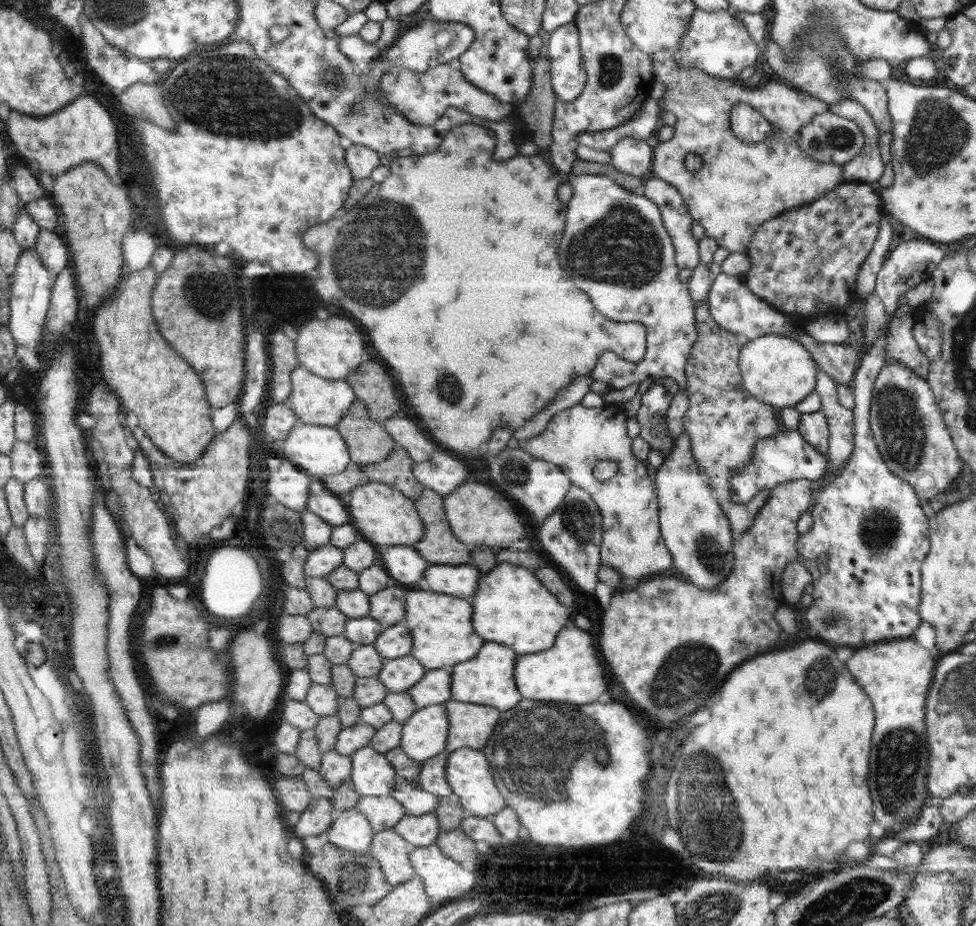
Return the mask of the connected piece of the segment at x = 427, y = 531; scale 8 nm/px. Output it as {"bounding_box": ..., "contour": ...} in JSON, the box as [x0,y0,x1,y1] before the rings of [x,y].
{"bounding_box":[412,488,472,564],"contour":[[[425,488],[414,504],[424,523],[422,538],[412,545],[420,556],[430,564],[470,564],[472,547],[453,535],[443,509],[443,496]]]}

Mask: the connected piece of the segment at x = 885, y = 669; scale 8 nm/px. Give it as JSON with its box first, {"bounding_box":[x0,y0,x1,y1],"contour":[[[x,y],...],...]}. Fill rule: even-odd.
{"bounding_box":[845,637,937,832],"contour":[[[908,637],[897,640],[888,640],[888,643],[875,643],[867,645],[862,649],[854,651],[854,655],[845,663],[847,669],[852,673],[854,680],[863,688],[863,691],[868,695],[868,698],[872,701],[873,711],[876,716],[876,726],[874,726],[874,732],[872,733],[872,752],[870,752],[870,774],[868,774],[868,784],[870,784],[870,794],[873,800],[873,813],[874,818],[885,828],[885,832],[898,832],[905,826],[908,826],[908,822],[915,820],[921,808],[924,807],[929,797],[927,791],[927,774],[929,771],[929,744],[927,739],[926,724],[925,724],[925,702],[927,694],[933,679],[933,671],[937,657],[931,657],[930,652],[918,645],[915,638]]]}

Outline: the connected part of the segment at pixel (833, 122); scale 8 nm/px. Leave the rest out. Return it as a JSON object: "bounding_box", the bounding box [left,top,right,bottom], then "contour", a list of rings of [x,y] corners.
{"bounding_box":[796,111,866,167],"contour":[[[827,111],[816,116],[810,123],[804,124],[802,131],[796,137],[796,144],[798,148],[820,164],[838,164],[842,167],[848,160],[852,160],[862,152],[862,148],[866,146],[866,139],[864,139],[862,130],[852,120]]]}

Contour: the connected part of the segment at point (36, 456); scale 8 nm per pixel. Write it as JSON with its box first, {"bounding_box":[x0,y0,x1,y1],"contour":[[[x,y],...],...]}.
{"bounding_box":[10,440,46,485],"contour":[[[16,440],[10,455],[13,477],[18,482],[25,485],[34,478],[44,476],[46,458],[36,449],[34,441]]]}

